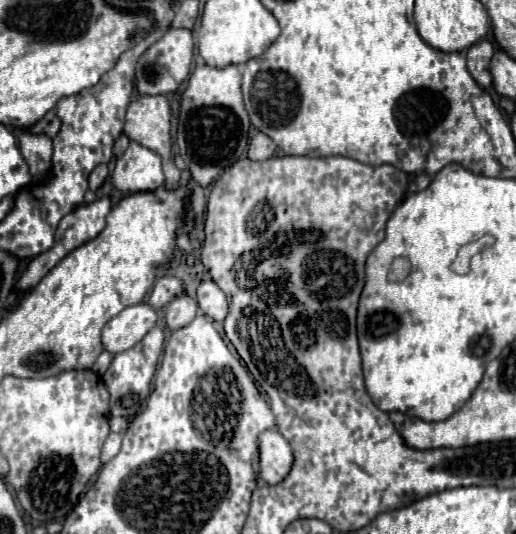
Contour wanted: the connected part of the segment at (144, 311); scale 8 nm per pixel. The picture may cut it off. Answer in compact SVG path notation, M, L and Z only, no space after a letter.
M146 302L128 306L102 328L102 344L112 354L128 350L156 326L156 320L156 310Z

